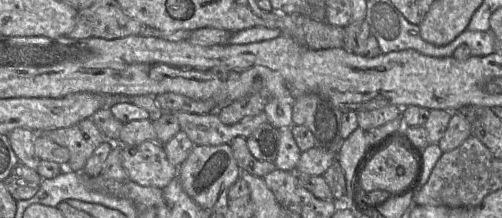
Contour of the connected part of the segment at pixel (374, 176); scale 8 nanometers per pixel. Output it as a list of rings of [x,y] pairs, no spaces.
[[[391,144],[366,166],[361,176],[361,190],[401,190],[411,183],[415,169],[415,157],[404,147]]]

